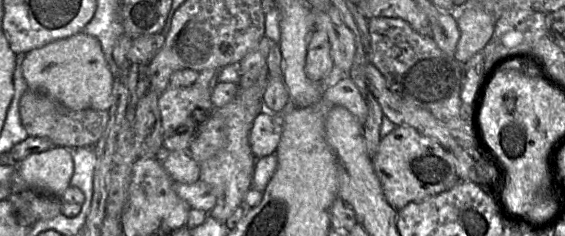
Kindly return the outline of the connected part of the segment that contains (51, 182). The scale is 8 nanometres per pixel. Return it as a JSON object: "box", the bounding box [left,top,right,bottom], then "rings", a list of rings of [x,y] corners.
{"box":[18,147,74,197],"rings":[[[54,147],[45,152],[31,154],[19,162],[18,172],[31,189],[62,197],[71,184],[74,172],[70,149]]]}

